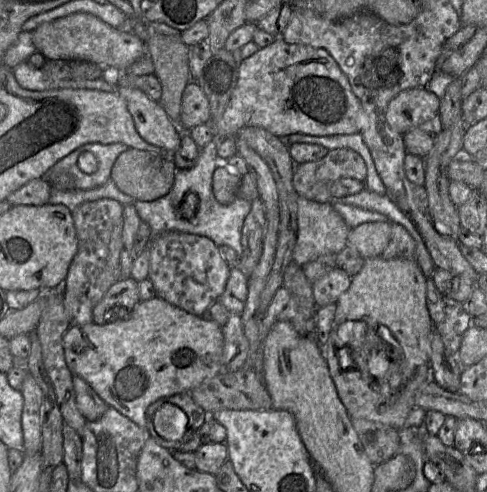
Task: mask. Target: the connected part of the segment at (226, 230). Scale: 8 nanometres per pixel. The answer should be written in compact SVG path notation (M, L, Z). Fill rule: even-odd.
M215 136L208 145L200 149L193 167L176 168L173 186L164 197L151 202L134 201L133 205L141 220L150 227L152 237L171 231L198 235L210 239L216 246L232 248L240 258L243 253L242 228L250 212L251 203L243 198L236 198L228 205L221 205L213 195L213 173L223 164L217 156L217 148L221 140L223 139Z

